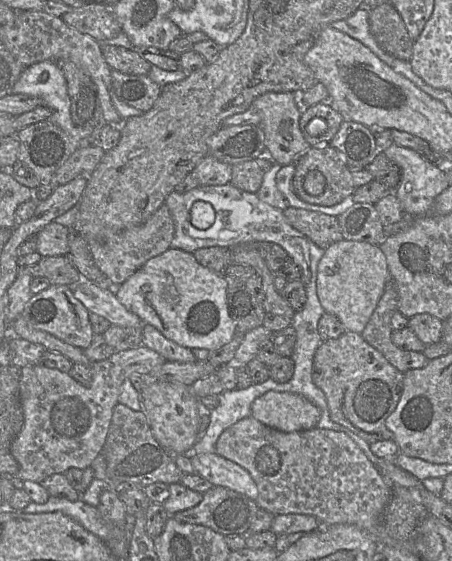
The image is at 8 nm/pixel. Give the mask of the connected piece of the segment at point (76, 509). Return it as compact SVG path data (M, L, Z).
M50 496L48 501L44 504L38 504L35 502L31 502L27 507L25 507L22 511L17 512L23 512L23 513L32 513L32 514L38 514L38 513L48 513L48 512L61 512L64 515L70 517L77 523L79 523L81 526L83 526L87 531L93 533L97 537L99 537L101 540L105 542L107 540L108 536L108 527L103 518L101 517L101 514L97 507L88 505L84 503L82 500L71 502L67 499L58 498L58 497L52 497Z

